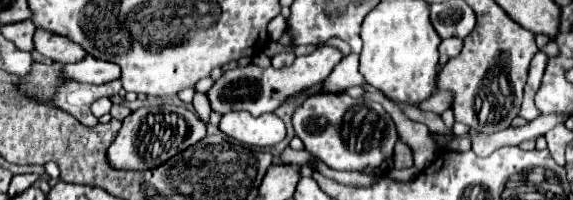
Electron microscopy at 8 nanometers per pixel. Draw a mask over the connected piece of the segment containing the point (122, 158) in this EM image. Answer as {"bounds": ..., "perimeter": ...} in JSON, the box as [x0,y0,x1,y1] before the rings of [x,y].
{"bounds":[108,105,206,171],"perimeter":[[[170,105],[170,111],[158,107],[140,107],[122,121],[122,129],[108,147],[108,163],[118,171],[150,171],[166,163],[176,153],[198,143],[206,135],[206,125],[186,107]]]}

